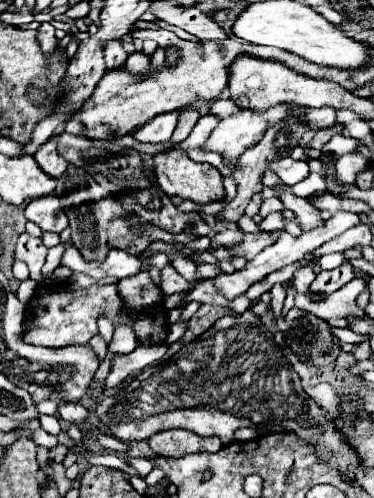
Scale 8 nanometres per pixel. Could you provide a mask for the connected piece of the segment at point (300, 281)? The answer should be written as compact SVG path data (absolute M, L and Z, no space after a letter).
M302 268L297 270L291 279L284 282L283 284L287 287L292 284L296 291L301 294L306 294L310 287L310 284L316 278L316 274L311 268Z

